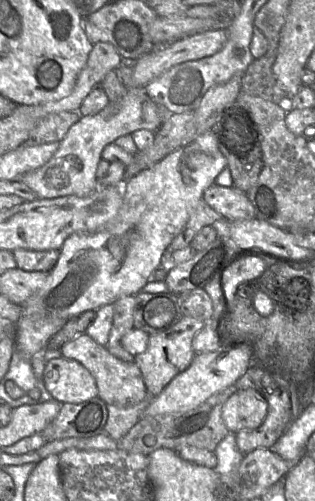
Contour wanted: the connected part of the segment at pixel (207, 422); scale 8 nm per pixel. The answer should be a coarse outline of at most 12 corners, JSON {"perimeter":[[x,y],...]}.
{"perimeter":[[234,384],[184,413],[142,416],[117,448],[214,452]]}

